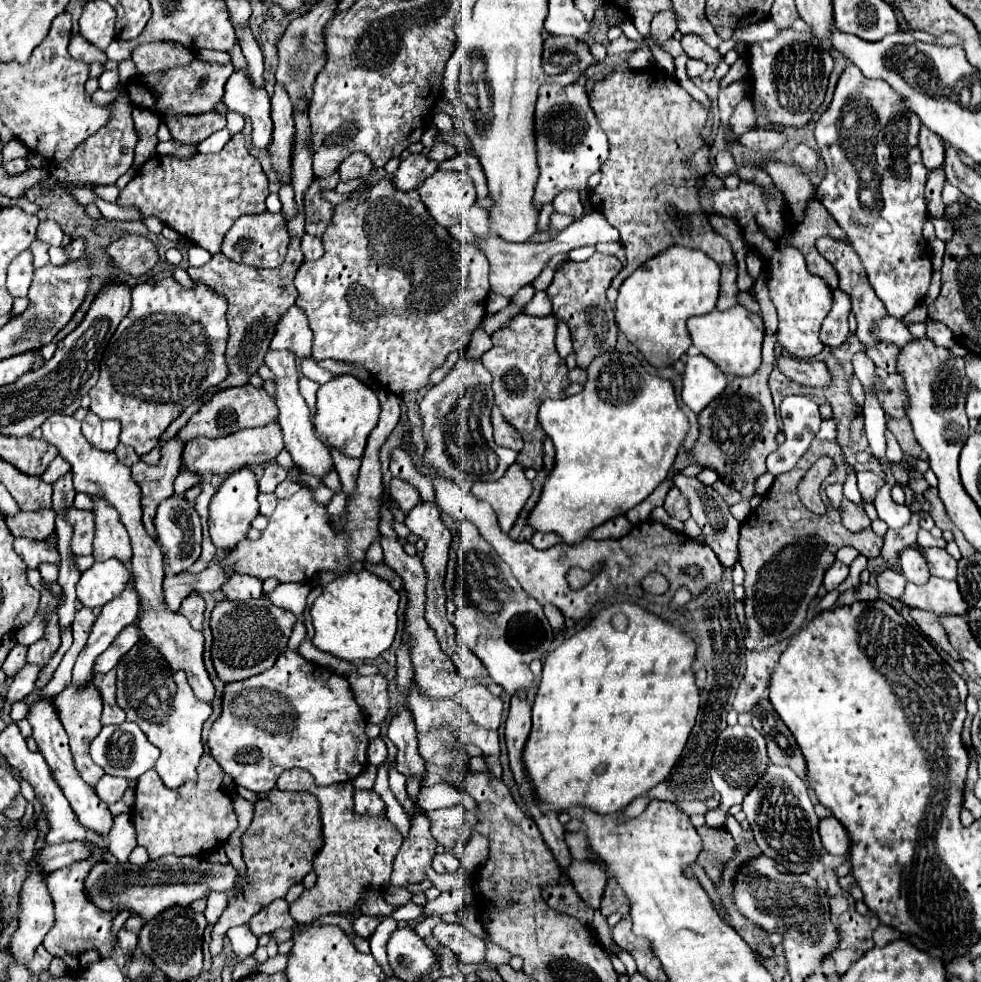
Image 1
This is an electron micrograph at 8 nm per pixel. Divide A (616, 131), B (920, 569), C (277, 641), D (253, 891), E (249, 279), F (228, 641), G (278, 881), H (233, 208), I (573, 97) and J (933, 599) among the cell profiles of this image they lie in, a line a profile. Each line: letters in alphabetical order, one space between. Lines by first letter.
A
B
C F
D G
E
H
I
J

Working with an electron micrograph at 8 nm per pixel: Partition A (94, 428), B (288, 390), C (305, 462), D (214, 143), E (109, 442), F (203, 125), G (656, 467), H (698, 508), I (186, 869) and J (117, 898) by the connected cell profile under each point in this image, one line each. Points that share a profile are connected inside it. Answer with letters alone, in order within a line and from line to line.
A E
B C
D
F
G
H
I J

